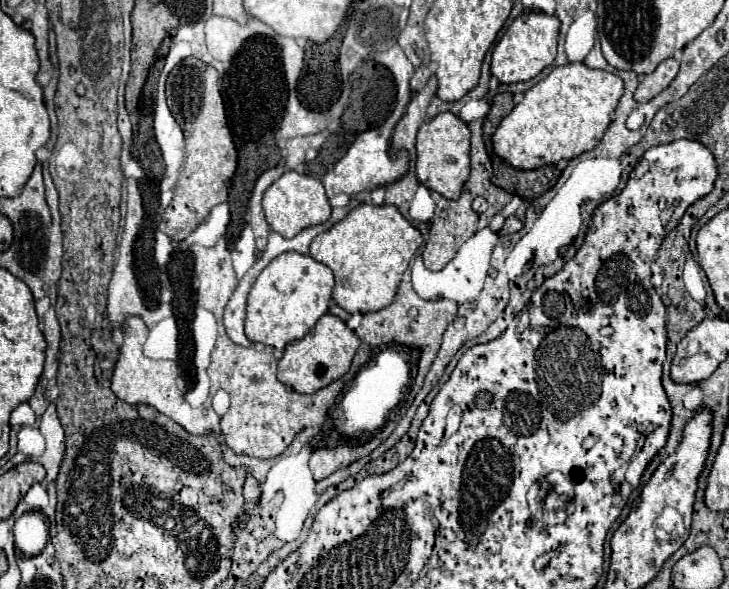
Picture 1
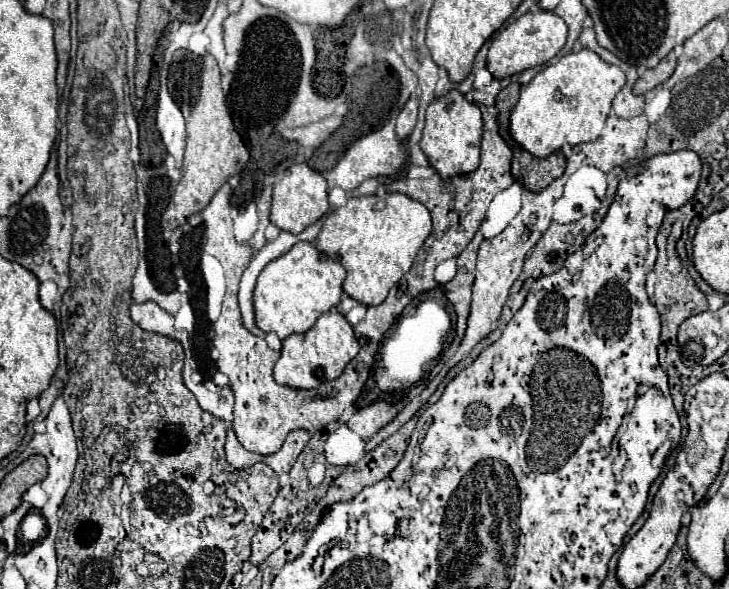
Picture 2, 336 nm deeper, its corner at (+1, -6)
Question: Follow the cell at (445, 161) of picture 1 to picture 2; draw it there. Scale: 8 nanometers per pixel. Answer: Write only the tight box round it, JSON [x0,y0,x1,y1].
[421,91,483,179]

